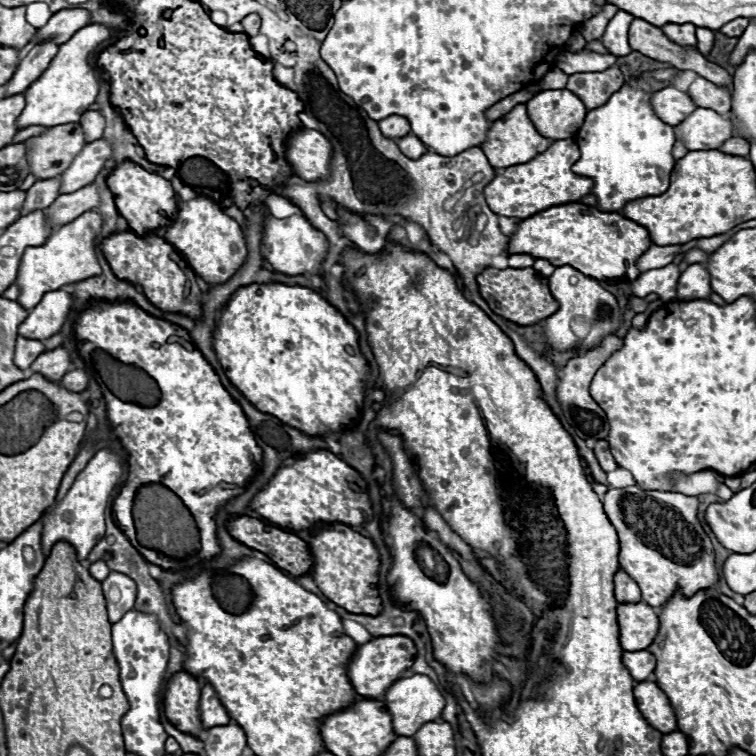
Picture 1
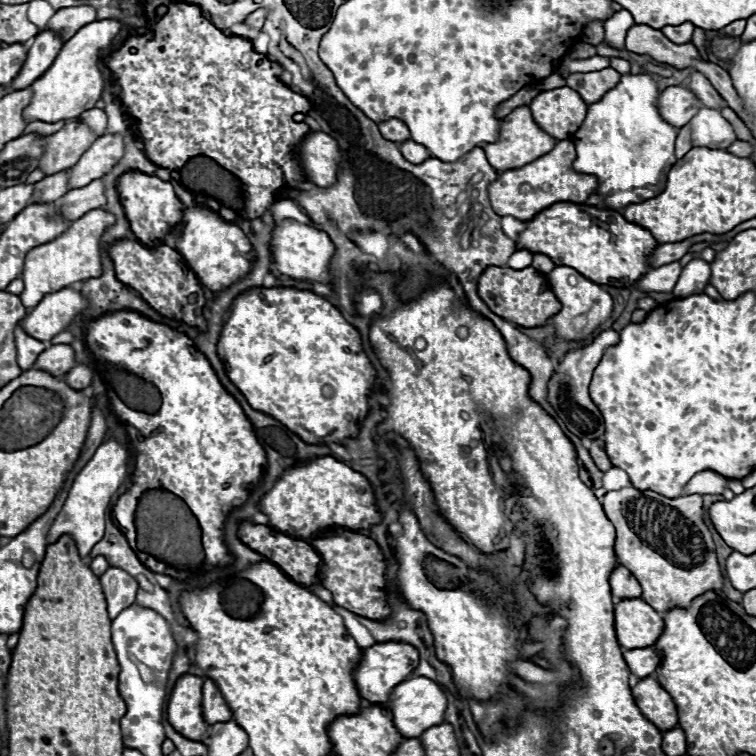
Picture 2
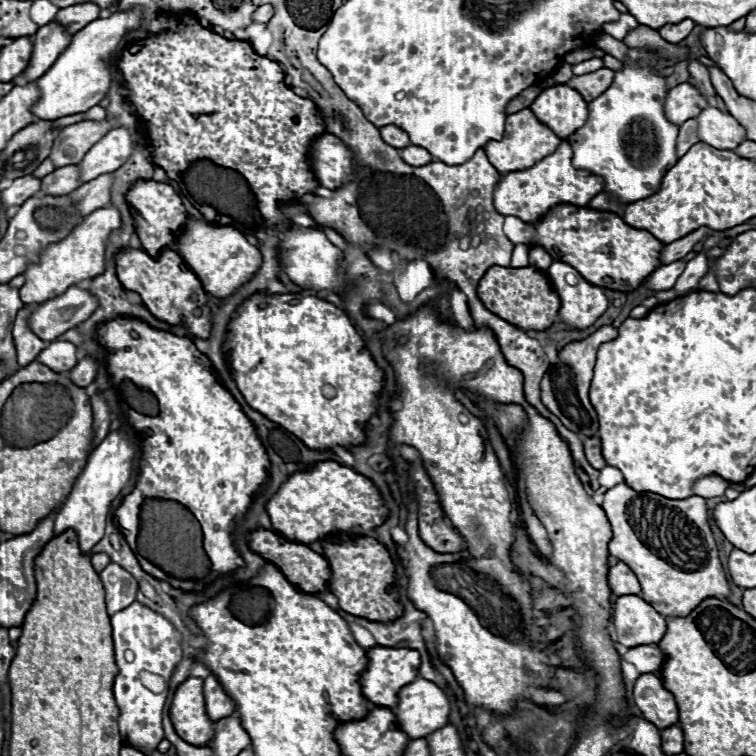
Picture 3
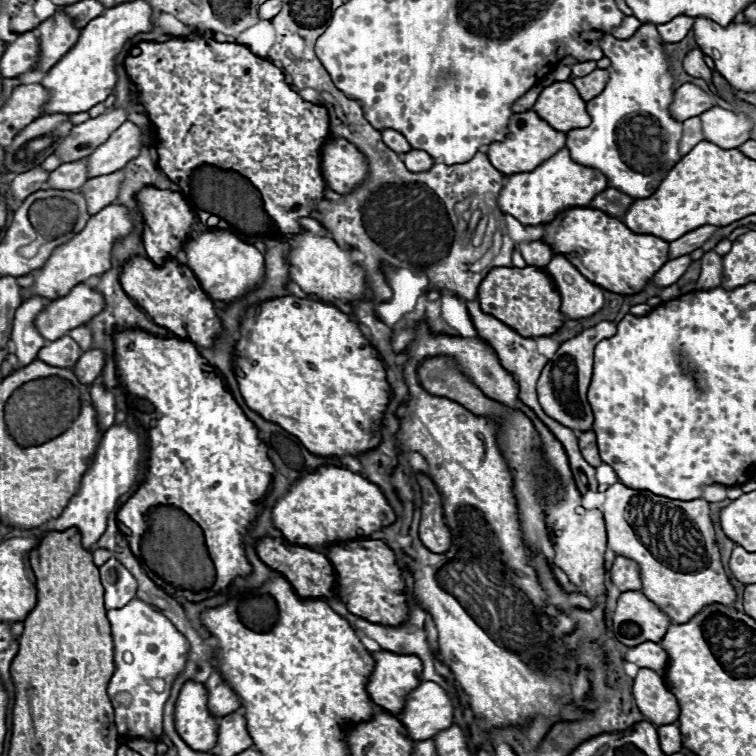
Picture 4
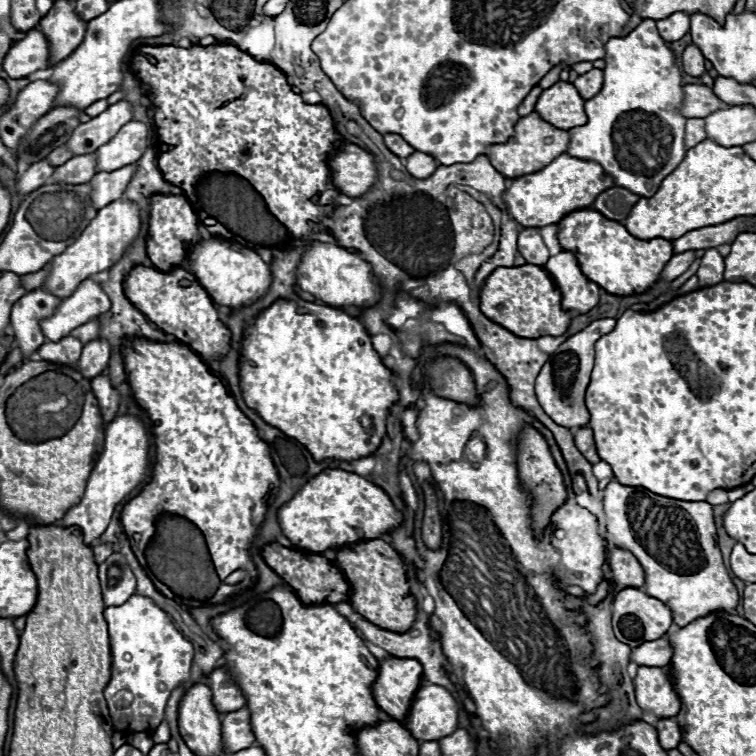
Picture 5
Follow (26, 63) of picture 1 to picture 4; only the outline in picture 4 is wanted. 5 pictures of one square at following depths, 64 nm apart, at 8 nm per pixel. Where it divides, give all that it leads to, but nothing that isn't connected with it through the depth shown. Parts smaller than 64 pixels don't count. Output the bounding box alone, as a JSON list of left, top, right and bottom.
[36,6,80,72]

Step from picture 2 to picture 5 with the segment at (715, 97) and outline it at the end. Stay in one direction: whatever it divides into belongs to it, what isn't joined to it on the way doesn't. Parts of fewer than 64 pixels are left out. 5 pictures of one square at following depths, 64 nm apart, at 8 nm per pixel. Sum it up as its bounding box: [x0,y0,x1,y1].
[682,44,706,76]

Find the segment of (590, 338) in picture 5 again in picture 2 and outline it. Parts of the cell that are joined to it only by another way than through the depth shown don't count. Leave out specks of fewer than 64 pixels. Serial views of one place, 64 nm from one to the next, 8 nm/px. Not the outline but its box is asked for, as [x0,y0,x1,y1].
[548,330,618,440]

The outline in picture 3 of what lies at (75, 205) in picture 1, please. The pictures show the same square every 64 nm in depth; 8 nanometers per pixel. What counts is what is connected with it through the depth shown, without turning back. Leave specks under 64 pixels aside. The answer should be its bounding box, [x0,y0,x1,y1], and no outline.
[70,174,114,216]

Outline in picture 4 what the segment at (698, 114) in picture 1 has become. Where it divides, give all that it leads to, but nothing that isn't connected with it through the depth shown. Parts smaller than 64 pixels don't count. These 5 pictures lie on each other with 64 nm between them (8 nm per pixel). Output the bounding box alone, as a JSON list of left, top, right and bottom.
[700,106,754,149]

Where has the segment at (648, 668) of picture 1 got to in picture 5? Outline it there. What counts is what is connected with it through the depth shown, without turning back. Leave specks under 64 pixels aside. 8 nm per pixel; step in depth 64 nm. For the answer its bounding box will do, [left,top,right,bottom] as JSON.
[630,632,674,668]

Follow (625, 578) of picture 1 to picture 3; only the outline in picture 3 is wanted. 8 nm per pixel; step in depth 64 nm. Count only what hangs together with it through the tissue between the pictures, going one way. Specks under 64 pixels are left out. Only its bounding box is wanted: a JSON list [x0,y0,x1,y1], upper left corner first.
[608,562,640,596]

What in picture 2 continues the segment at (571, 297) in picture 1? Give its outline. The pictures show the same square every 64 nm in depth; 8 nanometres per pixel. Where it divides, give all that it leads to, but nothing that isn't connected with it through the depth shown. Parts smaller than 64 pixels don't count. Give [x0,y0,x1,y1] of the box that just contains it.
[548,266,612,340]

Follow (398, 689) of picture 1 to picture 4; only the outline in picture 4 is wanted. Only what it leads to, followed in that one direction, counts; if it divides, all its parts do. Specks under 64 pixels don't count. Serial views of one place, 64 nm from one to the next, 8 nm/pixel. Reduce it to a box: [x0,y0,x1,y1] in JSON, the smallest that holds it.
[398,682,454,740]

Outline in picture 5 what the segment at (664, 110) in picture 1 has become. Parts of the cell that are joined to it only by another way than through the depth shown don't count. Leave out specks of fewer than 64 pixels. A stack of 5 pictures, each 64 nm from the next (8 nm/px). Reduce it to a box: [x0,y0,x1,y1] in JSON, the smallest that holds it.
[682,84,726,118]

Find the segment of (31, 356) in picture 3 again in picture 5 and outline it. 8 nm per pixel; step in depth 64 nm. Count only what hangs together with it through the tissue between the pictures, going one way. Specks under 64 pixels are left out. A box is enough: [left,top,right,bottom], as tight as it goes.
[12,288,62,360]

